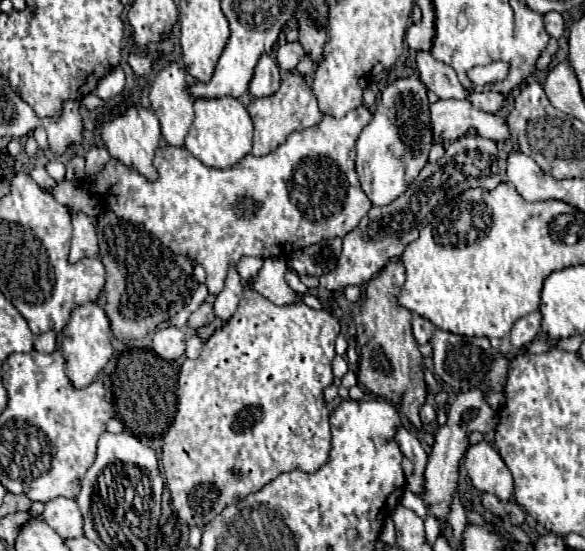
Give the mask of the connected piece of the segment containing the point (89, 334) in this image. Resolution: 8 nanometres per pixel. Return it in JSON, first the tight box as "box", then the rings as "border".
{"box":[62,302,112,388],"border":[[[86,302],[72,310],[62,330],[62,354],[66,360],[66,372],[76,388],[84,388],[90,380],[96,380],[98,372],[108,364],[112,356],[110,334],[110,320],[96,302]]]}

